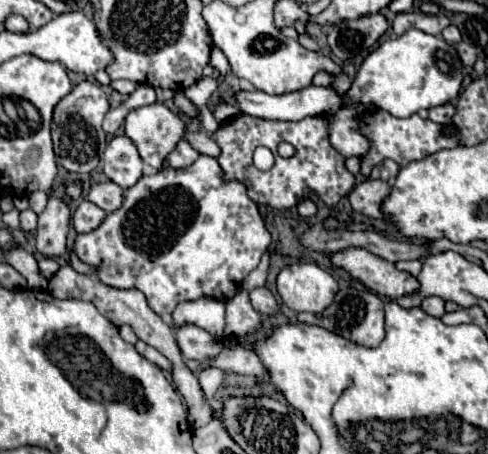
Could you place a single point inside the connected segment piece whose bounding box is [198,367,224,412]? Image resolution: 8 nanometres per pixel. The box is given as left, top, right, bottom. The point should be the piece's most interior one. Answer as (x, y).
(210, 378)

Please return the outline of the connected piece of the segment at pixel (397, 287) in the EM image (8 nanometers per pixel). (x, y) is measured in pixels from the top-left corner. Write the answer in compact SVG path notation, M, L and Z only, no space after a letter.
M343 248L331 254L331 264L343 268L349 276L363 282L369 290L379 296L389 296L391 300L411 294L419 288L419 282L395 268L395 264L371 254L365 248Z

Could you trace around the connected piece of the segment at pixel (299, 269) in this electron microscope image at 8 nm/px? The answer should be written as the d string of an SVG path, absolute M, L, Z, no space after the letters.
M313 262L287 264L277 274L277 292L293 312L323 312L337 292L335 278Z

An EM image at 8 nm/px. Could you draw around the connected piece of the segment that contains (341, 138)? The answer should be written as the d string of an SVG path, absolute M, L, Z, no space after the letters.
M341 108L331 116L331 126L329 126L329 138L335 150L339 150L345 158L349 156L365 156L369 150L369 140L361 136L359 132L359 120L357 120L357 110L355 108Z

